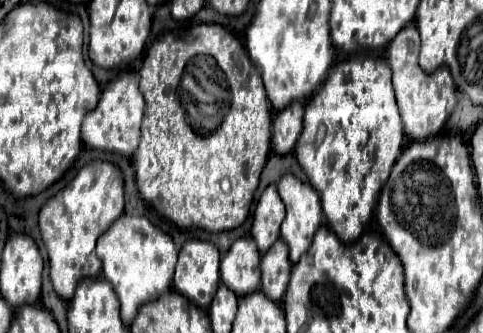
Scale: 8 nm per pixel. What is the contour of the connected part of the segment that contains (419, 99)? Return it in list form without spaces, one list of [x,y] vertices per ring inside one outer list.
[[[407,25],[391,41],[387,49],[387,63],[393,69],[393,85],[399,113],[403,119],[403,131],[411,141],[425,141],[441,133],[447,117],[453,113],[453,107],[457,103],[457,89],[447,67],[441,67],[433,75],[427,75],[419,67],[417,57],[419,57],[419,33],[413,25]]]

